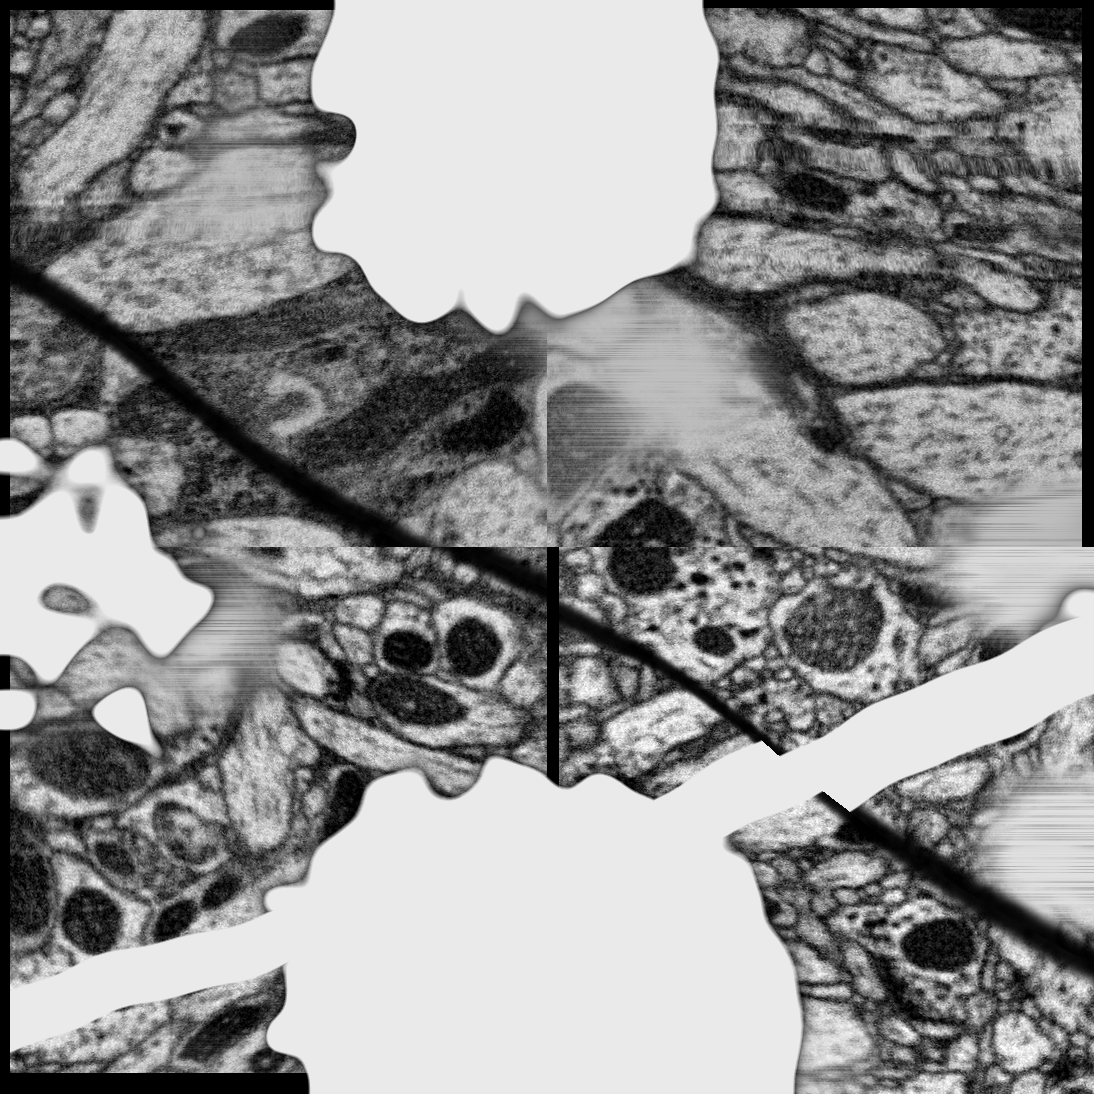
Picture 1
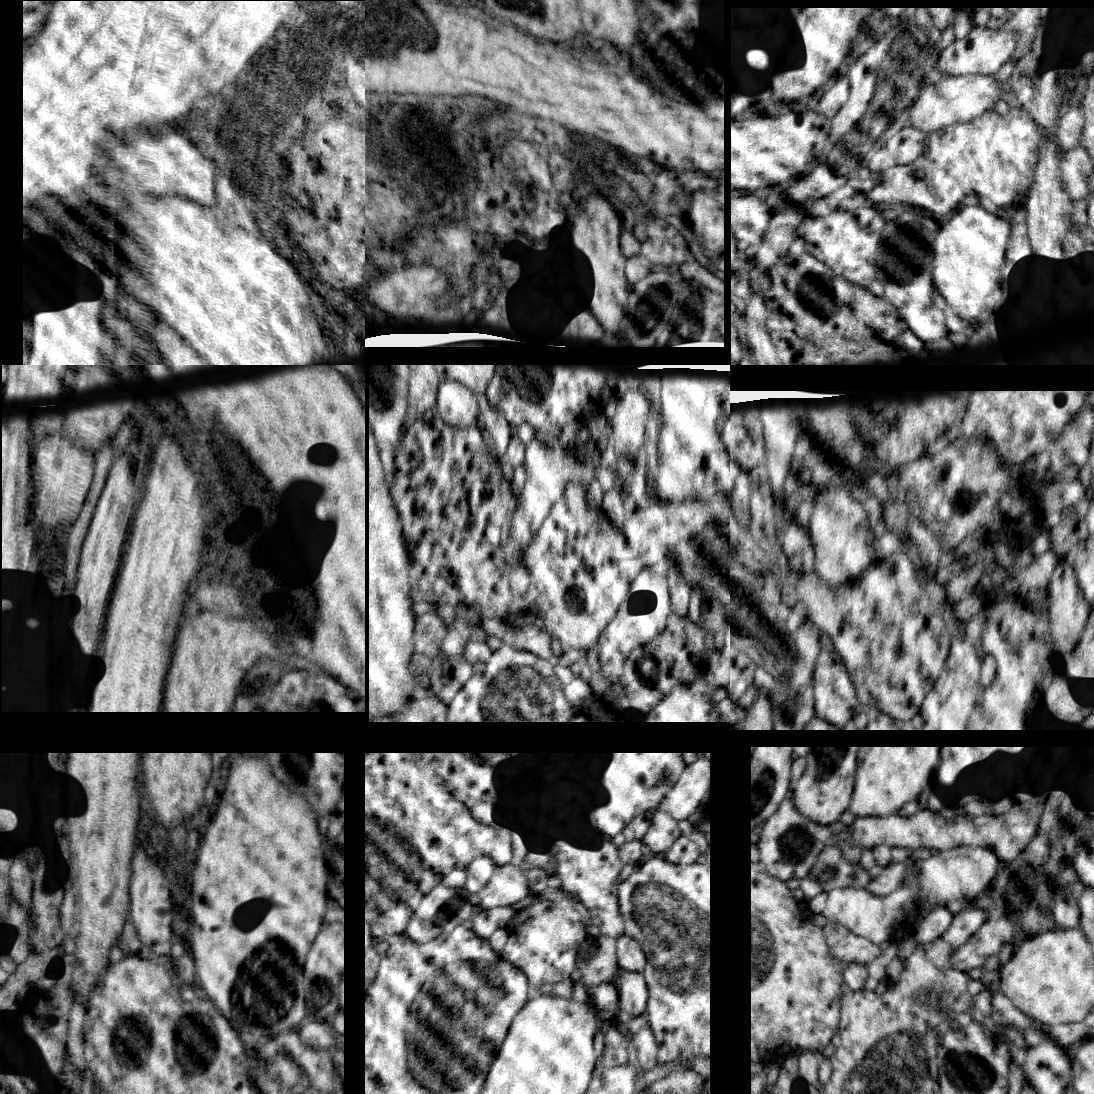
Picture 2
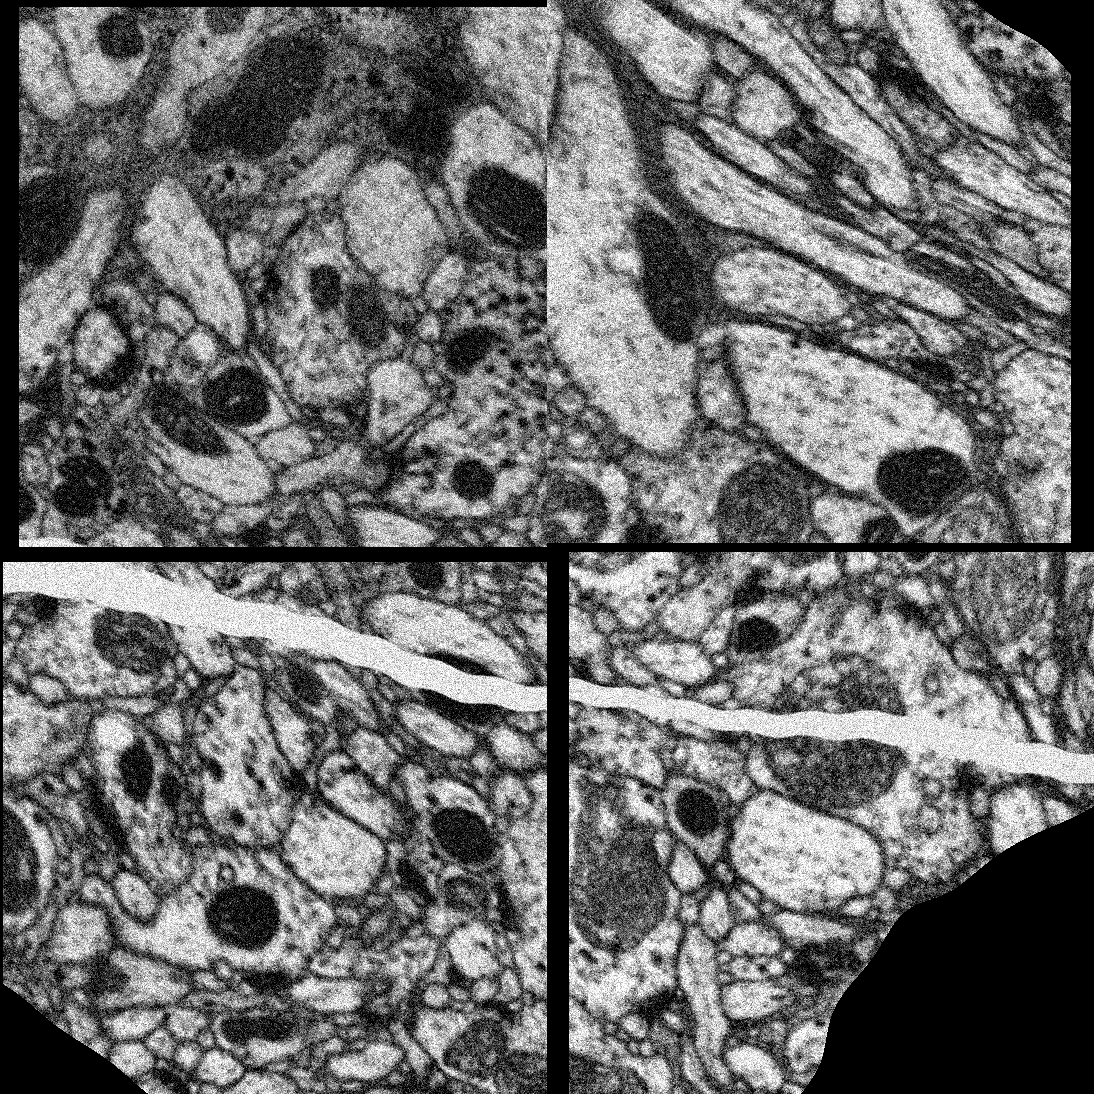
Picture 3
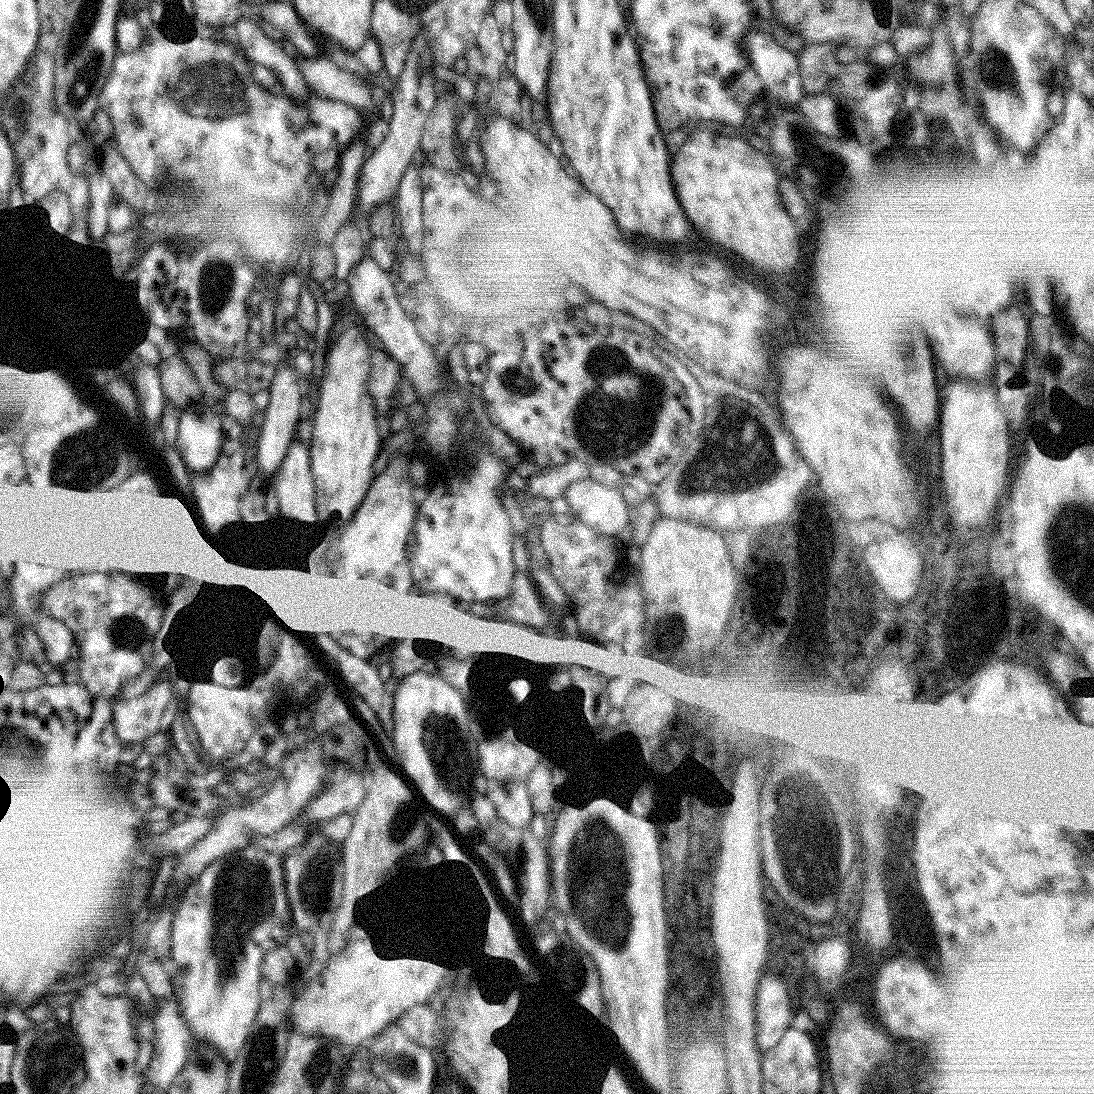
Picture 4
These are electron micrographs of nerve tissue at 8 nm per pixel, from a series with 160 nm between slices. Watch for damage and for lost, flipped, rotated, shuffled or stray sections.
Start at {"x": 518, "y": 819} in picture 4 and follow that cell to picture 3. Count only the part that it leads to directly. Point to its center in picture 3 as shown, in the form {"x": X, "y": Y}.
{"x": 161, "y": 342}

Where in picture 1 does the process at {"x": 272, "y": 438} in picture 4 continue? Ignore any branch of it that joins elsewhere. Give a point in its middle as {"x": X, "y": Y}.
{"x": 852, "y": 869}

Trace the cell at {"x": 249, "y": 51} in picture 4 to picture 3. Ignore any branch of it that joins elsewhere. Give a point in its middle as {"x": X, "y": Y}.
{"x": 696, "y": 970}

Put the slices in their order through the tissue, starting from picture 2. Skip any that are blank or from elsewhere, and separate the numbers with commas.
2, 3, 1, 4

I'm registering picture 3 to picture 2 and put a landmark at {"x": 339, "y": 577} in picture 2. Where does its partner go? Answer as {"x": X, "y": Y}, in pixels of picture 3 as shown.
{"x": 629, "y": 307}

